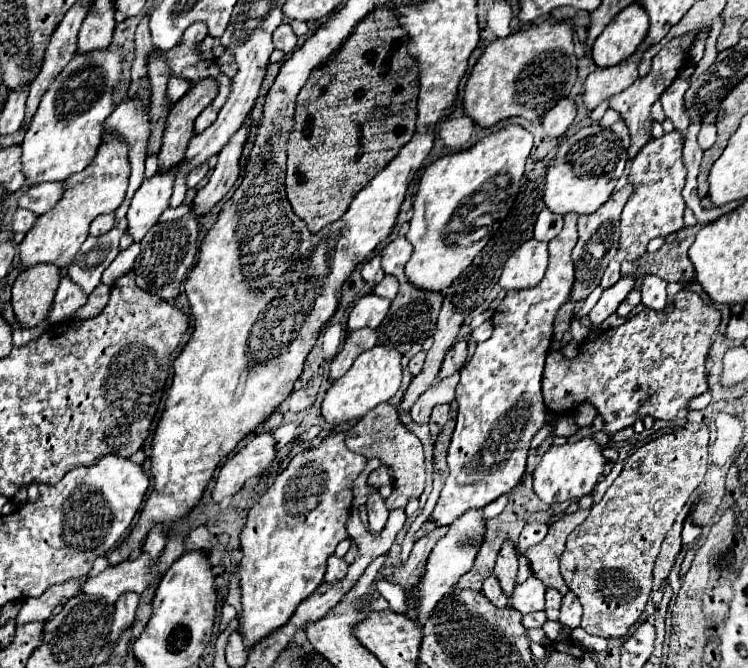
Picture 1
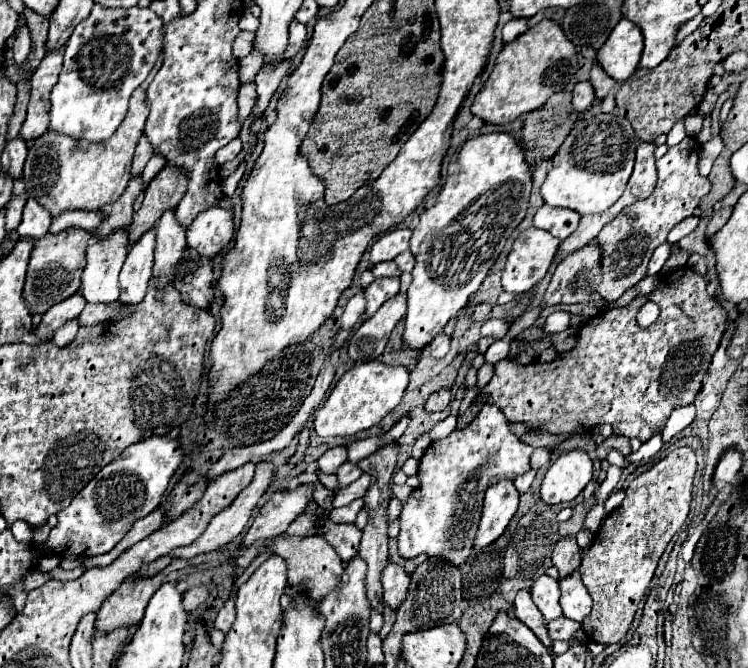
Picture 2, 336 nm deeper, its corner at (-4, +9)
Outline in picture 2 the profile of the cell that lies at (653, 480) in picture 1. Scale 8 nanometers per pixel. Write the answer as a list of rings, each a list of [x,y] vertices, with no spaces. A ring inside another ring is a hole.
[[[677,447],[651,469],[637,475],[629,483],[623,503],[607,515],[597,537],[591,541],[587,551],[583,551],[579,573],[593,599],[593,611],[581,625],[591,641],[609,645],[619,643],[627,635],[659,557],[687,519],[695,469],[695,451],[691,447]]]

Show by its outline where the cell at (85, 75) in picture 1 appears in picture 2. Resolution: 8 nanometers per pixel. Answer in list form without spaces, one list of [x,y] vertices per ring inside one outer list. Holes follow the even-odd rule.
[[[95,5],[91,15],[75,27],[67,41],[63,71],[49,95],[49,129],[71,139],[85,139],[89,143],[107,141],[121,125],[131,93],[145,81],[161,53],[161,25],[163,21],[159,21],[151,9],[103,9],[101,5]]]

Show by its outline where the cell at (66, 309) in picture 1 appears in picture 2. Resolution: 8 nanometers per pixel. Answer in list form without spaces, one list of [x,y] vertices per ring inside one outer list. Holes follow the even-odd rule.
[[[73,293],[73,295],[67,297],[65,301],[53,305],[53,307],[43,315],[43,321],[41,321],[41,325],[37,327],[35,333],[41,335],[41,337],[47,337],[51,331],[59,329],[65,321],[77,317],[77,315],[83,311],[85,303],[87,303],[87,301],[83,301],[83,295],[81,295],[81,293]]]

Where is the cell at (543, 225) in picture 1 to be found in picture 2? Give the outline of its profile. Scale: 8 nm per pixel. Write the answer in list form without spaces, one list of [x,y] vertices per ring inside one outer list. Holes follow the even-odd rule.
[[[541,205],[539,211],[533,217],[533,225],[539,229],[549,231],[557,239],[567,239],[579,225],[579,213],[563,207],[551,207],[551,205]]]

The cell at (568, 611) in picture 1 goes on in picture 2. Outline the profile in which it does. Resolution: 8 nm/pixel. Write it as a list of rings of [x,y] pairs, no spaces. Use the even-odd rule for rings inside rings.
[[[575,571],[567,579],[561,579],[559,585],[561,585],[561,599],[559,599],[559,603],[563,607],[563,615],[567,615],[569,619],[581,623],[591,613],[593,601],[589,597],[585,585],[581,583],[579,571]]]

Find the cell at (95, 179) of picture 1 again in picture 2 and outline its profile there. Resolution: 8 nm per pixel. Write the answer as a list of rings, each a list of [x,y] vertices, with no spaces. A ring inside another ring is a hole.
[[[135,89],[129,99],[129,111],[119,125],[119,129],[109,137],[109,141],[103,141],[103,145],[87,145],[85,141],[71,141],[69,137],[59,137],[57,133],[43,133],[35,145],[29,149],[23,179],[27,183],[27,195],[37,199],[45,209],[49,209],[51,217],[57,217],[65,209],[81,209],[81,211],[99,211],[103,205],[113,203],[121,197],[123,189],[127,187],[131,179],[131,161],[135,145],[143,133],[147,119],[147,97],[143,89]]]

